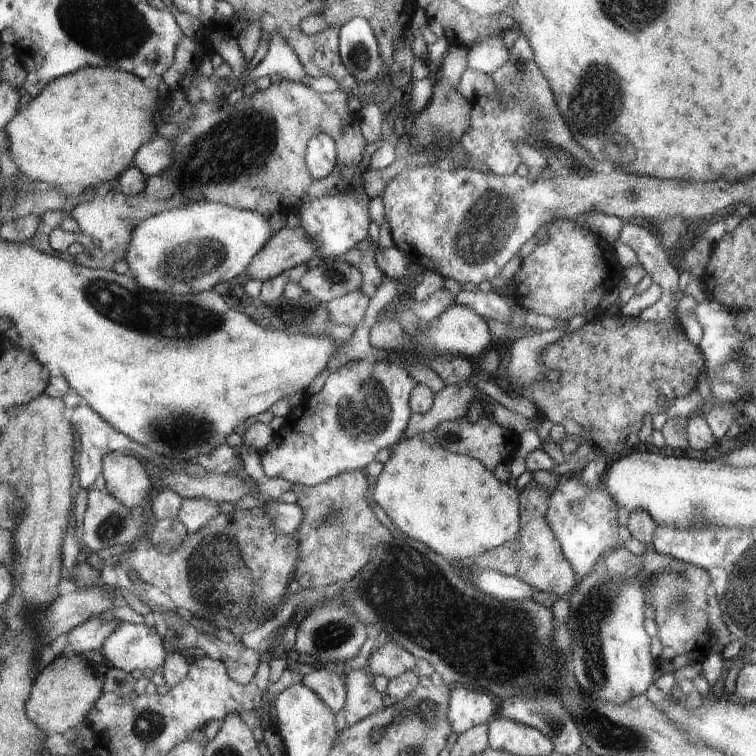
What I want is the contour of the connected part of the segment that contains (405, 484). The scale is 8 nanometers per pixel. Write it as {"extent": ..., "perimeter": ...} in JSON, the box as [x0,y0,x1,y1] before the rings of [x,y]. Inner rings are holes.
{"extent":[369,434,519,560],"perimeter":[[[415,434],[402,438],[389,448],[390,456],[369,492],[374,502],[405,536],[425,544],[445,560],[461,560],[485,550],[493,550],[504,542],[513,542],[519,530],[519,490],[511,482],[501,484],[481,462],[461,454],[451,454],[433,442],[431,434]]]}

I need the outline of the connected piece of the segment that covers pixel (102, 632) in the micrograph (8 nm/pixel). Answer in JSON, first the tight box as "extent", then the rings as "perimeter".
{"extent":[69,618,119,654],"perimeter":[[[93,618],[83,622],[83,626],[80,625],[69,634],[69,650],[75,654],[98,650],[119,624],[119,620],[107,618]]]}

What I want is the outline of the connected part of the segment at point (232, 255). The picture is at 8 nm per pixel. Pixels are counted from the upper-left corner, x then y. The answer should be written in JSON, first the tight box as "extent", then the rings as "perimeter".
{"extent":[126,202,273,294],"perimeter":[[[193,202],[141,222],[131,238],[126,262],[147,290],[163,294],[203,294],[247,269],[273,236],[267,218],[257,209],[233,208],[215,202]]]}

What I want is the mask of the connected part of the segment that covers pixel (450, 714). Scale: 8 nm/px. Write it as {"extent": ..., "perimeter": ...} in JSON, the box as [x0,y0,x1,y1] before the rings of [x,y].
{"extent":[446,690,498,735],"perimeter":[[[451,690],[446,705],[446,718],[451,731],[459,735],[471,726],[489,722],[498,711],[498,702],[491,698],[493,697],[479,690]]]}

